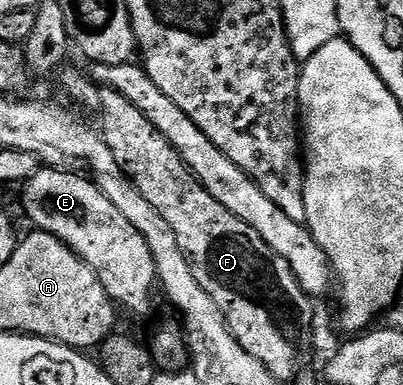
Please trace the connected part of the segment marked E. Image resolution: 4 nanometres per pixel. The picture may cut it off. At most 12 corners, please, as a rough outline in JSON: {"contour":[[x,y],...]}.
{"contour":[[38,168],[25,213],[145,313],[147,239],[88,176]]}

